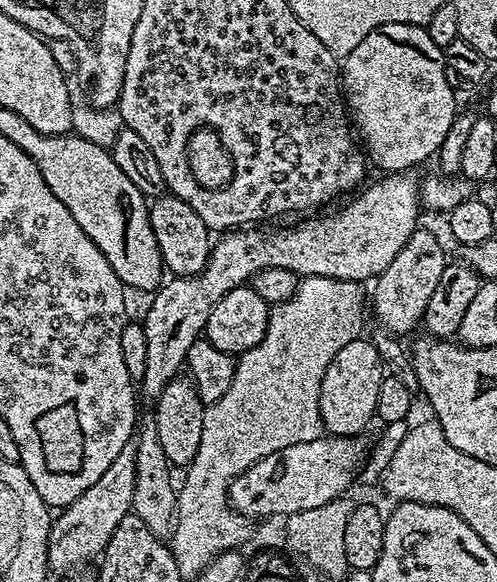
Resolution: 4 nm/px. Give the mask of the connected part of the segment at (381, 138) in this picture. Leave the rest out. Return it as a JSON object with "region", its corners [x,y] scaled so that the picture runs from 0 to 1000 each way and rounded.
{"region":[[[787,40],[738,58],[734,69],[688,105],[686,113],[694,179],[734,253],[738,271],[781,297],[815,296],[861,270],[871,271],[922,196],[903,137],[907,134],[895,112],[893,89],[873,76],[855,45]]]}

